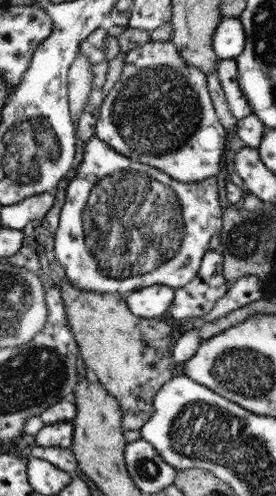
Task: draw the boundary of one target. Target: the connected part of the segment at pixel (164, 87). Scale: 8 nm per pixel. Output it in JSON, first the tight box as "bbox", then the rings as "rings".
{"bbox":[94,40,227,183],"rings":[[[149,40],[126,54],[121,77],[104,98],[94,129],[95,135],[121,155],[157,168],[182,183],[218,176],[223,169],[227,131],[217,118],[206,74],[186,64],[170,40]]]}

